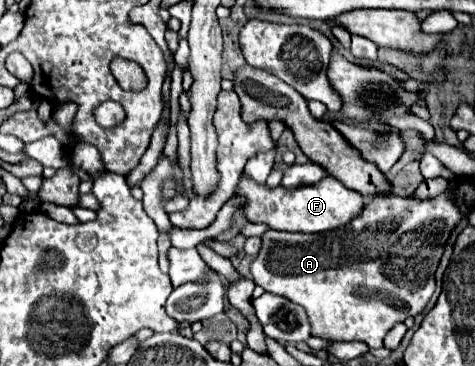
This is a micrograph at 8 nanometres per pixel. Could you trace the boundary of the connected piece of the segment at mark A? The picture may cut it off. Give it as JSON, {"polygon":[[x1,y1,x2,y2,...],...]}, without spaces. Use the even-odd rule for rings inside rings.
{"polygon":[[449,188,431,200,413,200,409,196,371,198,361,216,347,224,347,228,339,228,339,232,265,232,263,248,251,264,253,282,267,292,287,296,295,304,307,308,313,336,335,342,361,340,369,344,369,348,381,348,385,334,395,326,395,322,403,322,409,310,411,316,419,314,429,302,435,292,435,270,443,254,443,244,459,220]]}

